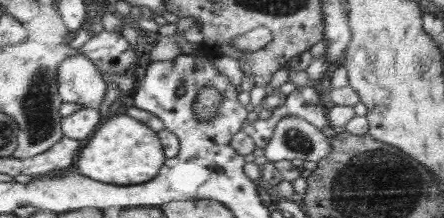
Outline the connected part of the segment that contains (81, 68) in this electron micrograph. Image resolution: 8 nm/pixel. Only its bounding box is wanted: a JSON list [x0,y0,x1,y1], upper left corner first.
[59,54,109,108]

